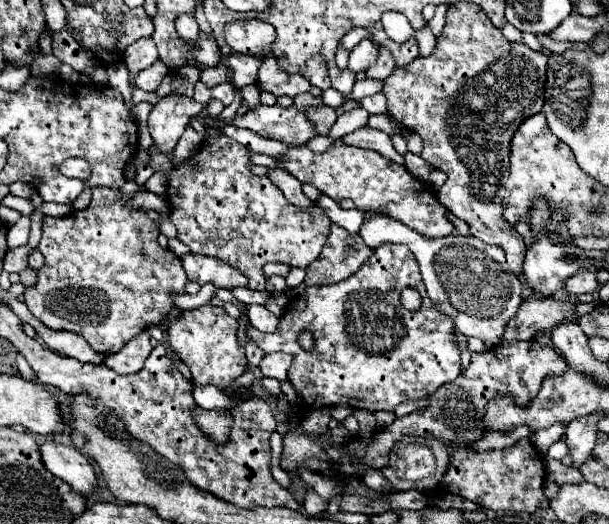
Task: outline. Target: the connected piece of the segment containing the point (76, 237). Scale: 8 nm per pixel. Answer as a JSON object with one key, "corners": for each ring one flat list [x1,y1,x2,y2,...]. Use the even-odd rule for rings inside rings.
{"corners":[[93,187,91,205,83,211,73,211,65,217,45,217,43,237,39,251,45,257,45,265,39,269,37,285,25,289,25,303,29,311,55,331,73,331,81,335,97,353,113,355,129,339,139,335,151,325,159,325,163,317,175,307,173,293,185,293,189,279,175,253,159,247,159,227,145,215,145,209,129,211,123,207,127,197,121,197,117,189]]}

